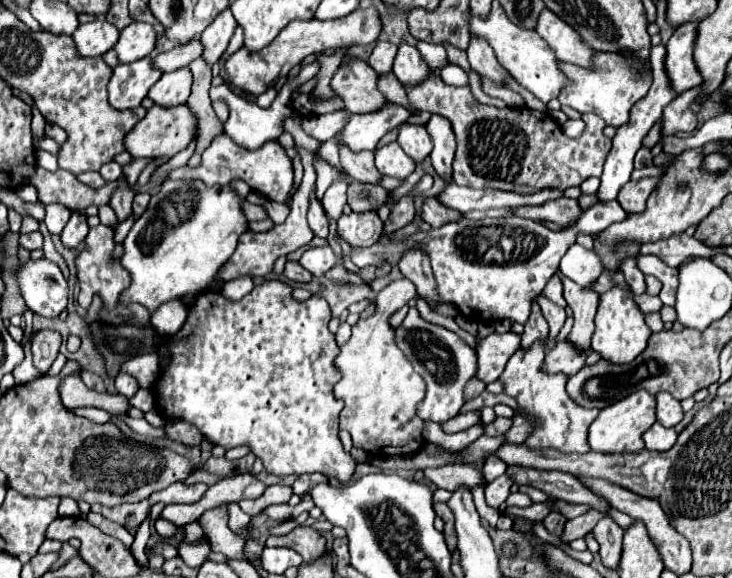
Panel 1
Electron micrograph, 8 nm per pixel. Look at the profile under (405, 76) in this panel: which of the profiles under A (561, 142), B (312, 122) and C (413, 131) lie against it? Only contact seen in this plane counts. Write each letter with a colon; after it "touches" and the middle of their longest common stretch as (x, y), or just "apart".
A: touches (418, 84)
B: apart
C: apart

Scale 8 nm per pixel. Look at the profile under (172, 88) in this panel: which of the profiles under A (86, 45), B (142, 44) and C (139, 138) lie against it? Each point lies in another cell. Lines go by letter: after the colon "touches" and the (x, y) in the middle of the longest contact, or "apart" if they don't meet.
A: apart
B: apart
C: touches (170, 106)

